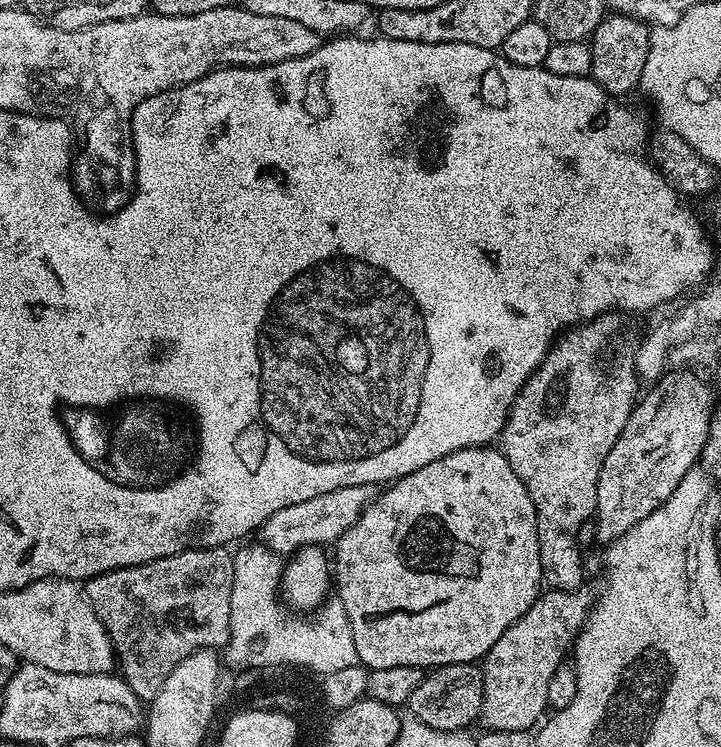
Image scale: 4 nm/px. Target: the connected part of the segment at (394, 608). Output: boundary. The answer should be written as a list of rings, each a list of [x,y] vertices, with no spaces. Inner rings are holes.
[[[496,446],[463,448],[450,452],[406,474],[400,480],[391,481],[375,500],[364,507],[358,522],[354,522],[350,530],[338,537],[334,551],[334,592],[350,618],[350,630],[354,634],[354,650],[358,650],[358,661],[369,670],[386,666],[414,666],[431,670],[441,664],[476,664],[483,661],[494,642],[498,642],[498,638],[502,638],[502,634],[506,634],[506,630],[514,626],[514,622],[522,618],[526,610],[530,610],[542,591],[540,580],[542,584],[545,579],[534,502],[518,474],[510,470],[510,462],[506,462],[504,453]]]

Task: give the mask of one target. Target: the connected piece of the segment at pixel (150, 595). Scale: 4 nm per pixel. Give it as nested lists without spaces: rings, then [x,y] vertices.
[[[188,548],[138,566],[103,572],[83,585],[84,597],[106,626],[116,650],[119,675],[141,702],[150,702],[174,666],[200,648],[220,650],[230,634],[233,553],[223,548]]]

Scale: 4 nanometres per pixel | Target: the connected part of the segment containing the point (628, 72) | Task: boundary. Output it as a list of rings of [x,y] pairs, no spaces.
[[[605,15],[590,37],[591,80],[612,98],[624,98],[627,92],[637,91],[640,88],[642,70],[646,67],[646,54],[650,54],[651,37],[649,25],[633,16]]]

